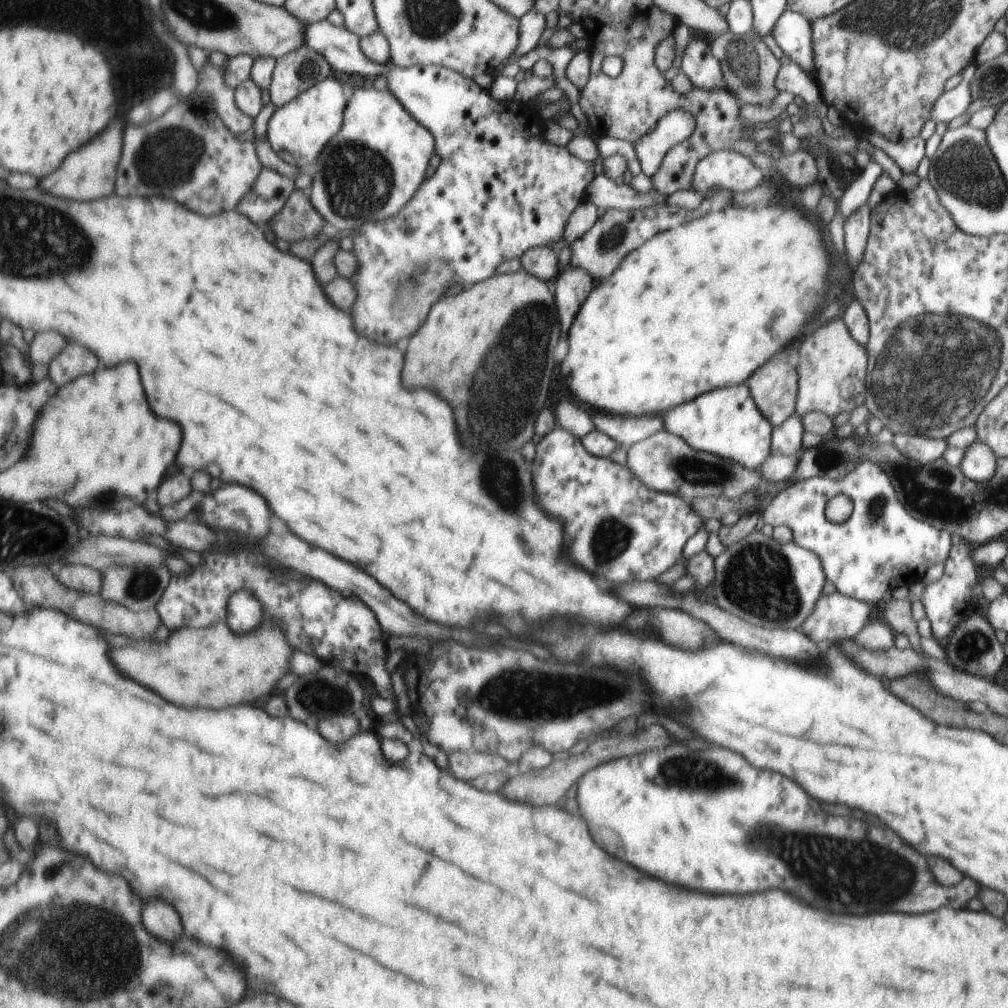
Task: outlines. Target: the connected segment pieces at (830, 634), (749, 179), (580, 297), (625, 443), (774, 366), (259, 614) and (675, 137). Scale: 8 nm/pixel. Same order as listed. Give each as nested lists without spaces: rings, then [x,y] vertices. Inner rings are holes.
[[[834,591],[818,599],[813,614],[800,630],[826,648],[836,640],[853,639],[872,620],[870,614],[868,602]]]
[[[730,148],[711,152],[698,162],[695,170],[692,190],[703,194],[712,188],[732,190],[732,193],[752,191],[764,180],[764,174],[750,162],[749,157]]]
[[[571,267],[552,282],[557,285],[556,299],[558,312],[561,315],[562,336],[568,339],[574,320],[589,299],[596,283],[585,269]]]
[[[591,411],[596,430],[613,437],[626,450],[638,441],[664,429],[662,414],[654,416],[620,416],[608,412]]]
[[[770,360],[747,380],[757,407],[773,426],[796,414],[798,379],[797,368],[784,360]]]
[[[238,592],[230,600],[228,622],[234,632],[250,634],[264,622],[264,606],[252,592]]]
[[[682,108],[670,110],[662,116],[656,122],[656,128],[634,144],[641,172],[649,177],[654,176],[666,152],[688,139],[695,127],[695,116]]]

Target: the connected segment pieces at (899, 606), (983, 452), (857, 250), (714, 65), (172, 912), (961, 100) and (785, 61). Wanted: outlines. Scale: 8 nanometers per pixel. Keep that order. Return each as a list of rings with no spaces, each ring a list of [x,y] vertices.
[[[889,597],[884,616],[887,616],[890,628],[894,632],[903,633],[908,637],[909,644],[916,652],[922,652],[920,648],[921,636],[917,631],[917,621],[914,620],[911,610],[911,602],[907,599],[894,599]]]
[[[976,439],[964,451],[959,465],[964,476],[974,482],[986,482],[993,478],[997,468],[997,456],[992,449]]]
[[[867,200],[865,204],[851,213],[844,223],[845,253],[853,270],[864,258],[870,226],[871,211]]]
[[[698,38],[688,41],[688,44],[682,55],[681,71],[693,82],[693,86],[696,88],[724,88],[726,90],[726,82],[724,82],[724,76],[722,76],[722,70],[720,69],[720,63],[718,59],[712,55],[710,47],[704,40],[698,40]]]
[[[160,898],[150,900],[146,904],[144,924],[152,930],[152,934],[156,934],[158,938],[162,938],[166,942],[178,940],[184,930],[184,922],[182,922],[182,916],[176,910],[176,906],[172,902],[166,902]]]
[[[970,63],[970,68],[966,68],[966,72],[961,72],[956,85],[950,90],[942,93],[941,99],[938,100],[934,110],[930,110],[934,122],[947,122],[962,115],[972,102],[972,94],[970,92],[970,82],[972,75],[976,70],[977,64]]]
[[[788,56],[781,59],[781,67],[774,86],[778,92],[790,92],[795,96],[801,96],[805,100],[819,98],[818,86],[814,75],[807,75],[801,68],[790,60]]]

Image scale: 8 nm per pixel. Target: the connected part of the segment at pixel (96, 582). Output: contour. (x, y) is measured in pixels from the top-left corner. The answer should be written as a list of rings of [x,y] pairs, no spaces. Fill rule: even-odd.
[[[66,564],[59,568],[58,576],[66,586],[100,596],[104,592],[104,572],[88,564]]]

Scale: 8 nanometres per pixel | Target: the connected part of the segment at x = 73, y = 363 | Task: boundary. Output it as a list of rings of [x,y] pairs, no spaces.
[[[70,344],[60,356],[50,364],[49,377],[54,384],[65,387],[67,384],[96,372],[100,358],[84,344]]]

